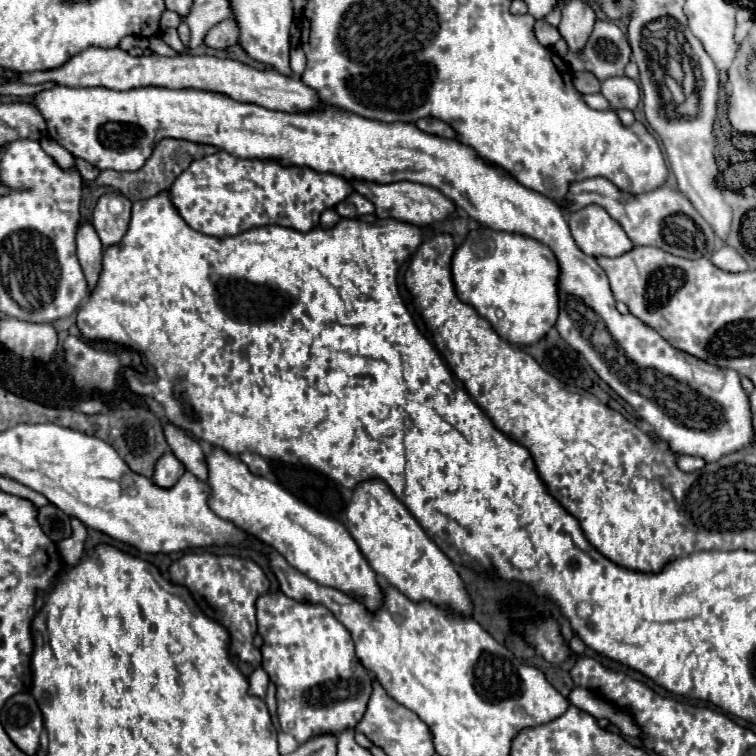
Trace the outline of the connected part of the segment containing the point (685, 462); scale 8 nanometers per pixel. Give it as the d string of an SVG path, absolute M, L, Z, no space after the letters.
M678 456L678 458L676 458L676 466L678 466L682 472L694 472L694 470L704 468L704 460L692 458L692 456Z

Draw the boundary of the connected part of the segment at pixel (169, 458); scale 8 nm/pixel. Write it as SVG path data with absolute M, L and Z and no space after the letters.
M164 454L158 462L156 462L156 468L154 468L154 476L152 476L152 482L160 488L172 488L180 476L184 474L184 466L182 462L172 454Z

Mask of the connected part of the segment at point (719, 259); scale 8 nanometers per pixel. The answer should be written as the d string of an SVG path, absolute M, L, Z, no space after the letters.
M722 246L712 254L712 264L718 266L724 272L746 272L748 262L732 248L732 246Z

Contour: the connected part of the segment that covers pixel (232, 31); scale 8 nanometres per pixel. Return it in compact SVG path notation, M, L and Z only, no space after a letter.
M230 18L230 20L222 20L220 24L212 26L204 38L204 44L208 48L216 48L216 50L222 50L222 48L232 48L234 44L238 42L238 26L236 22Z

